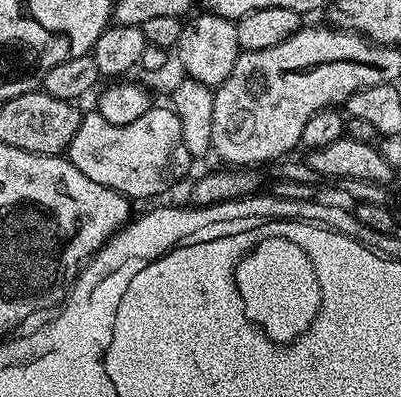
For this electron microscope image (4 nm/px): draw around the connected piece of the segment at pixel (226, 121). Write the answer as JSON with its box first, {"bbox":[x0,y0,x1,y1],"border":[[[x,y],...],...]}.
{"bbox":[212,28,384,168],"border":[[[300,28],[288,40],[284,40],[280,44],[276,44],[276,48],[264,48],[263,50],[242,50],[239,53],[236,64],[232,68],[232,72],[228,76],[228,80],[224,80],[222,86],[214,90],[214,107],[212,108],[212,150],[216,155],[219,154],[226,162],[234,168],[256,168],[261,162],[274,162],[277,158],[282,158],[285,154],[290,154],[294,149],[299,149],[302,133],[304,132],[304,124],[308,124],[308,120],[312,116],[316,116],[316,112],[327,108],[341,107],[349,100],[353,94],[360,92],[364,88],[372,88],[376,84],[380,84],[384,80],[384,74],[378,66],[373,66],[370,62],[357,62],[358,57],[366,57],[368,48],[370,48],[367,39],[361,35],[353,35],[347,37],[345,33],[339,32],[337,29],[329,28],[330,30],[306,30]]]}

